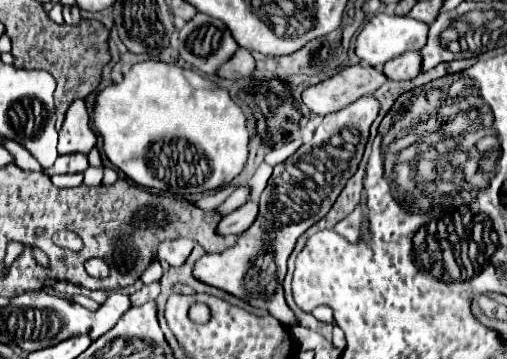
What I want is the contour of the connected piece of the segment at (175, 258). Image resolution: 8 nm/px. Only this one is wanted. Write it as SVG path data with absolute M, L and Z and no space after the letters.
M178 238L178 240L170 240L170 242L162 242L158 248L158 256L160 260L166 260L170 266L182 266L186 262L186 258L190 256L194 248L194 242L188 238Z

